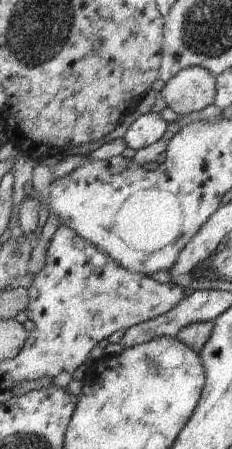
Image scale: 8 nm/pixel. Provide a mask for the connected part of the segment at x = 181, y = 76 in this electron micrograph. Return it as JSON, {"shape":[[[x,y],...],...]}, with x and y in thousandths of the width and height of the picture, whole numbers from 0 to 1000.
{"shape":[[[815,149],[733,174],[681,214],[776,256],[810,256],[922,232],[931,178],[866,149]]]}

